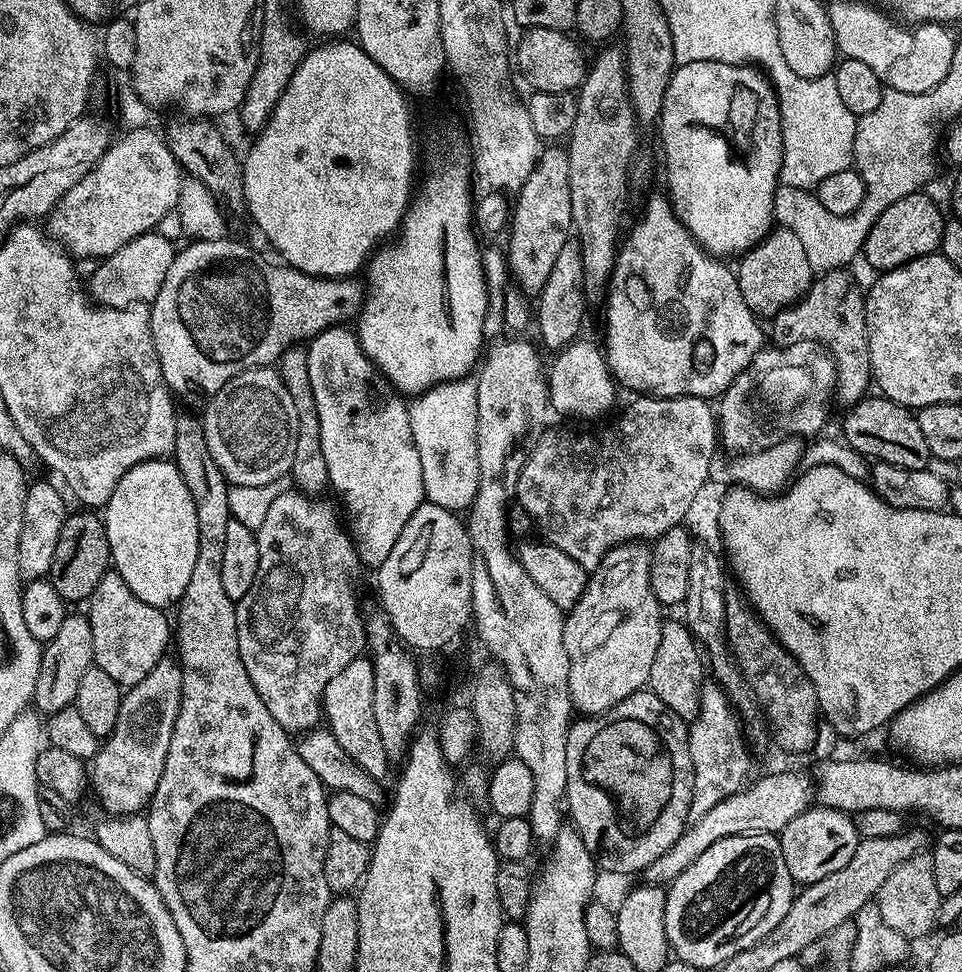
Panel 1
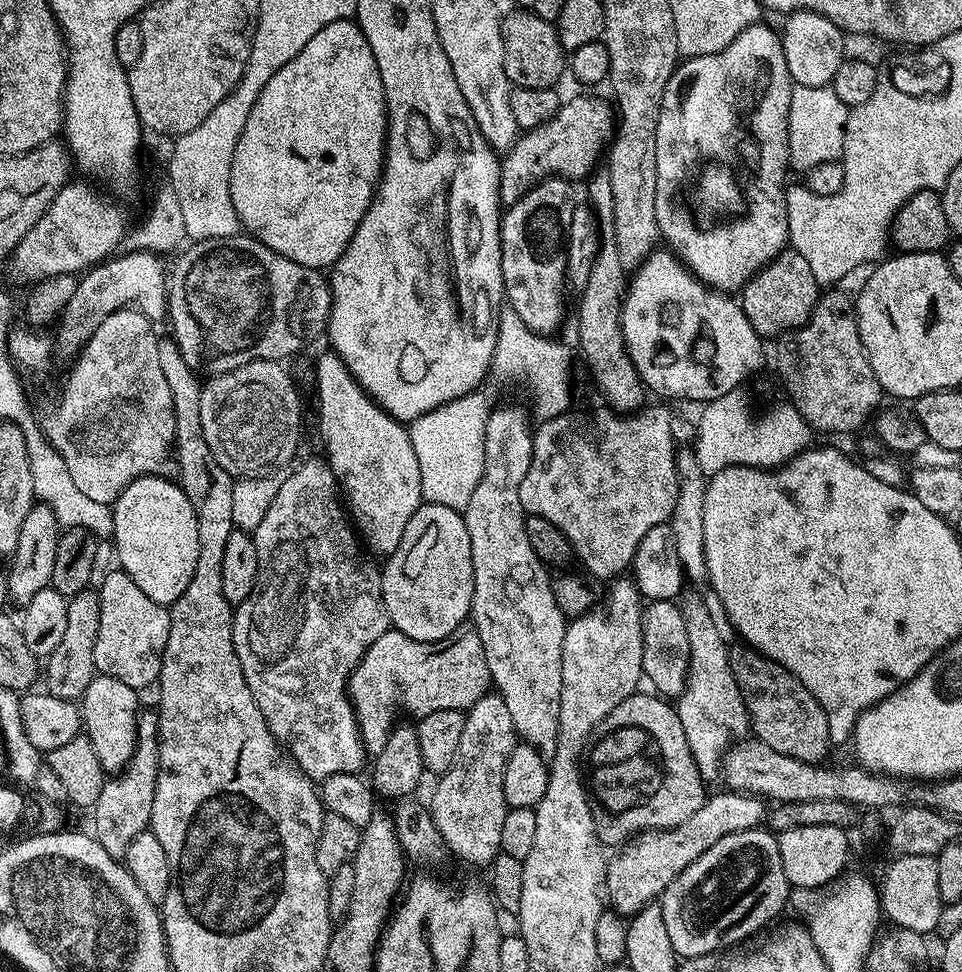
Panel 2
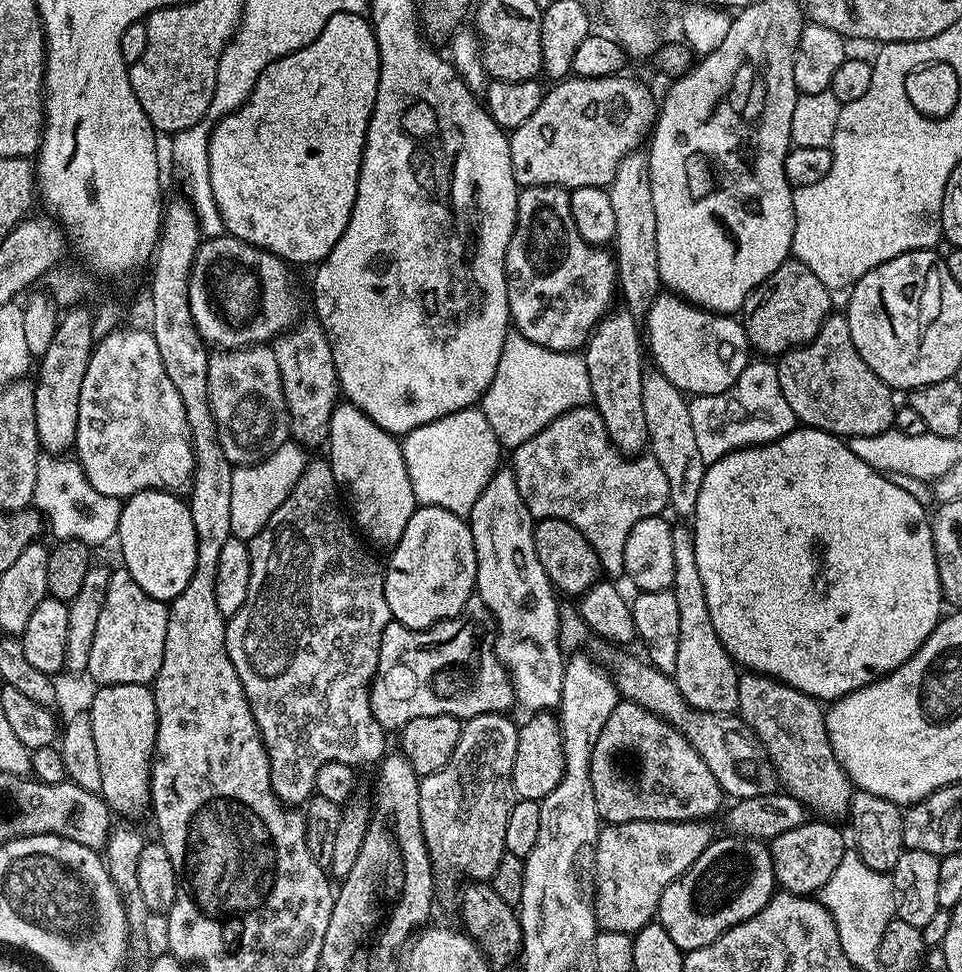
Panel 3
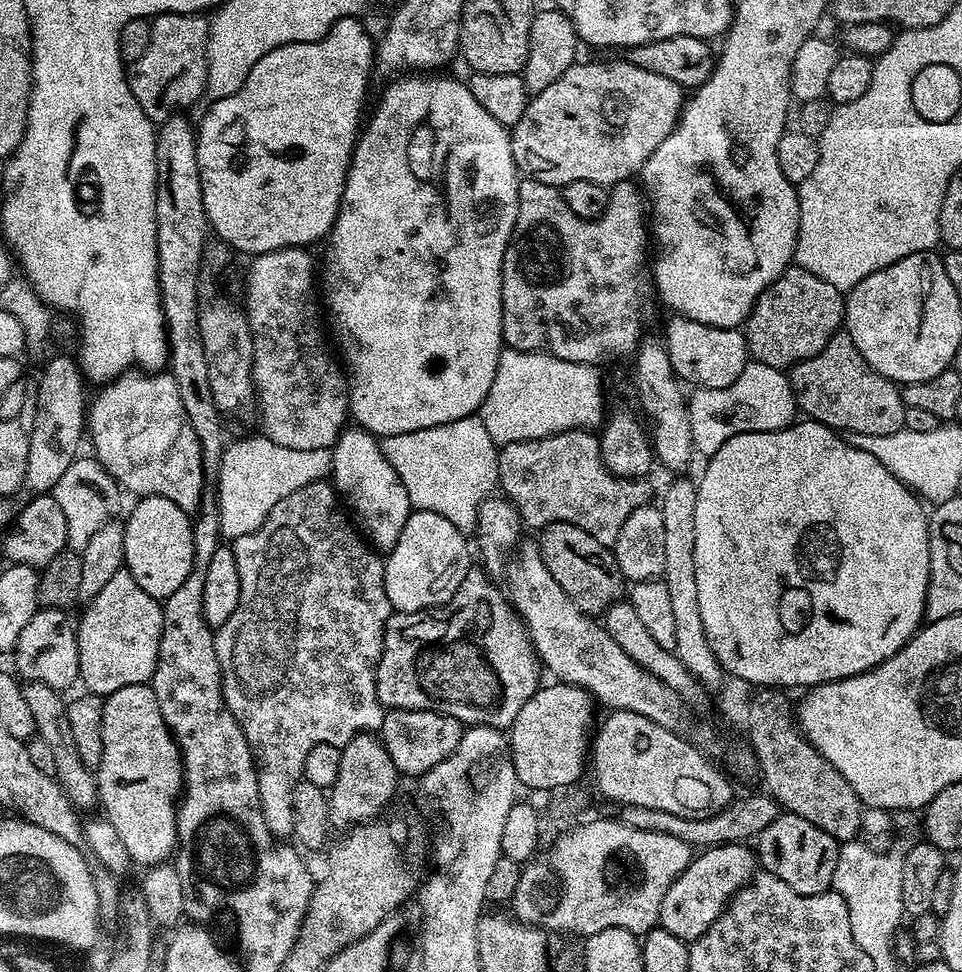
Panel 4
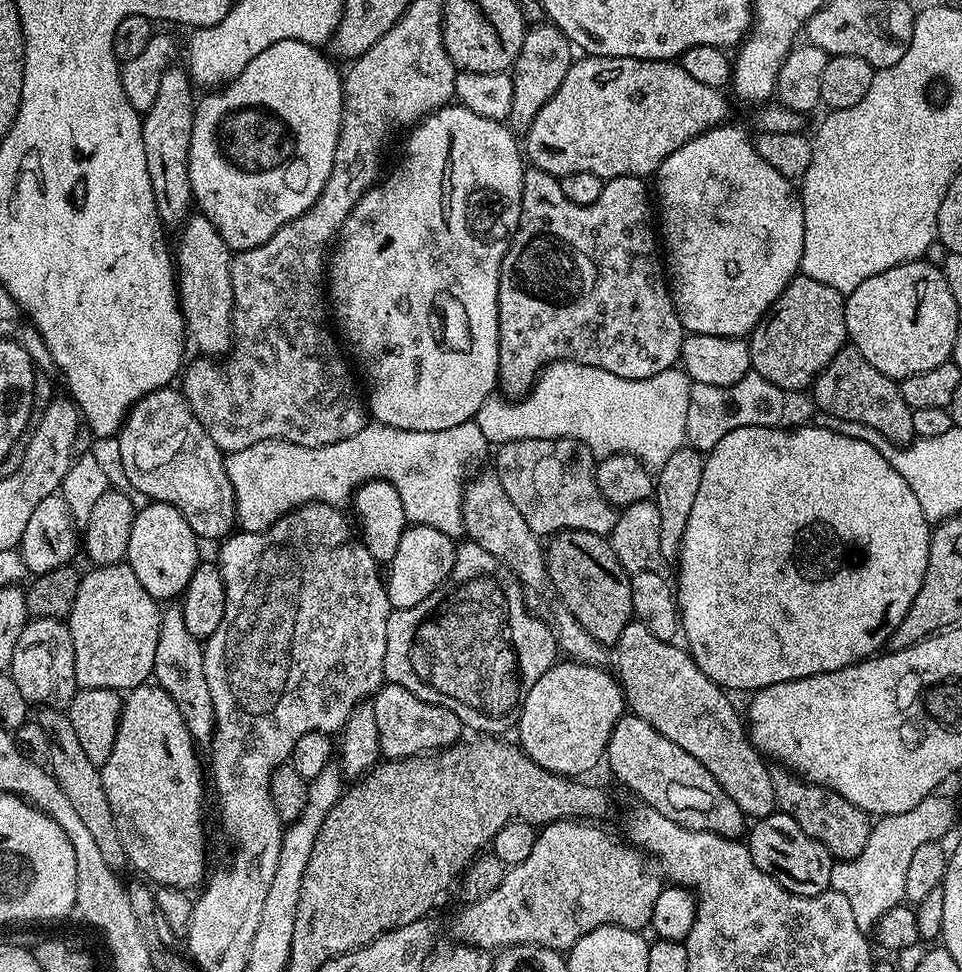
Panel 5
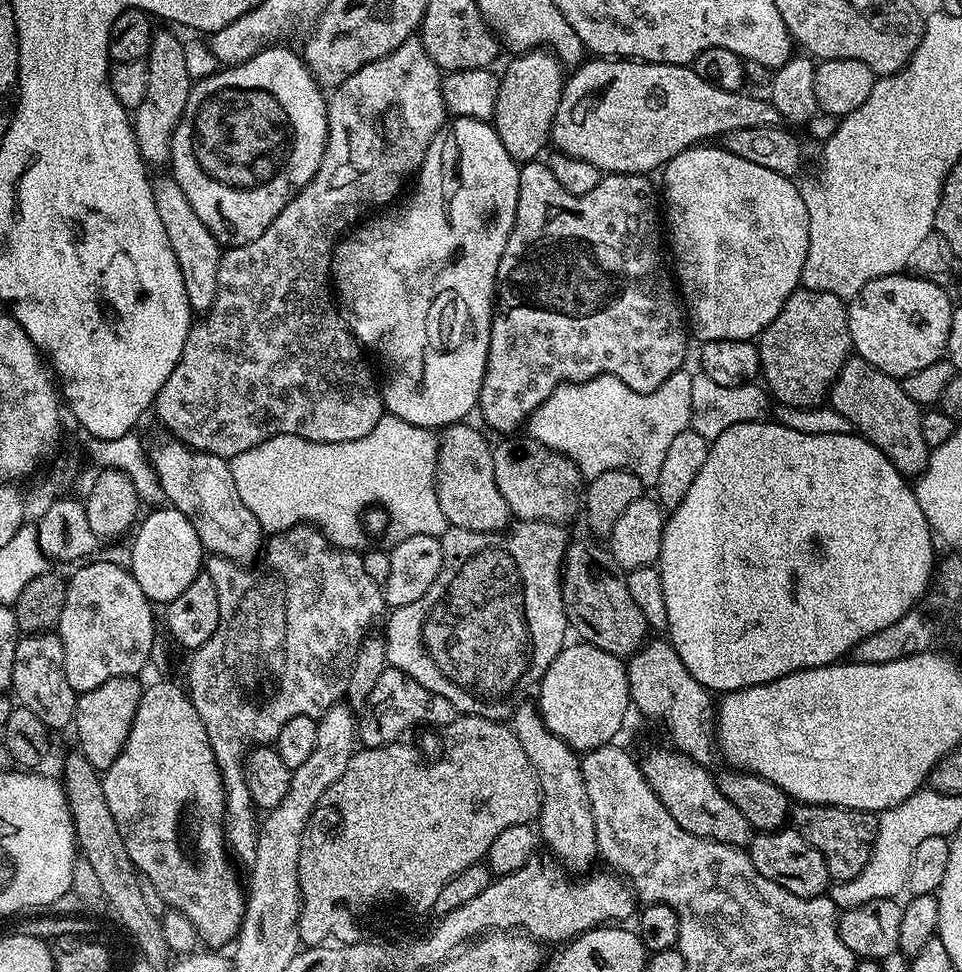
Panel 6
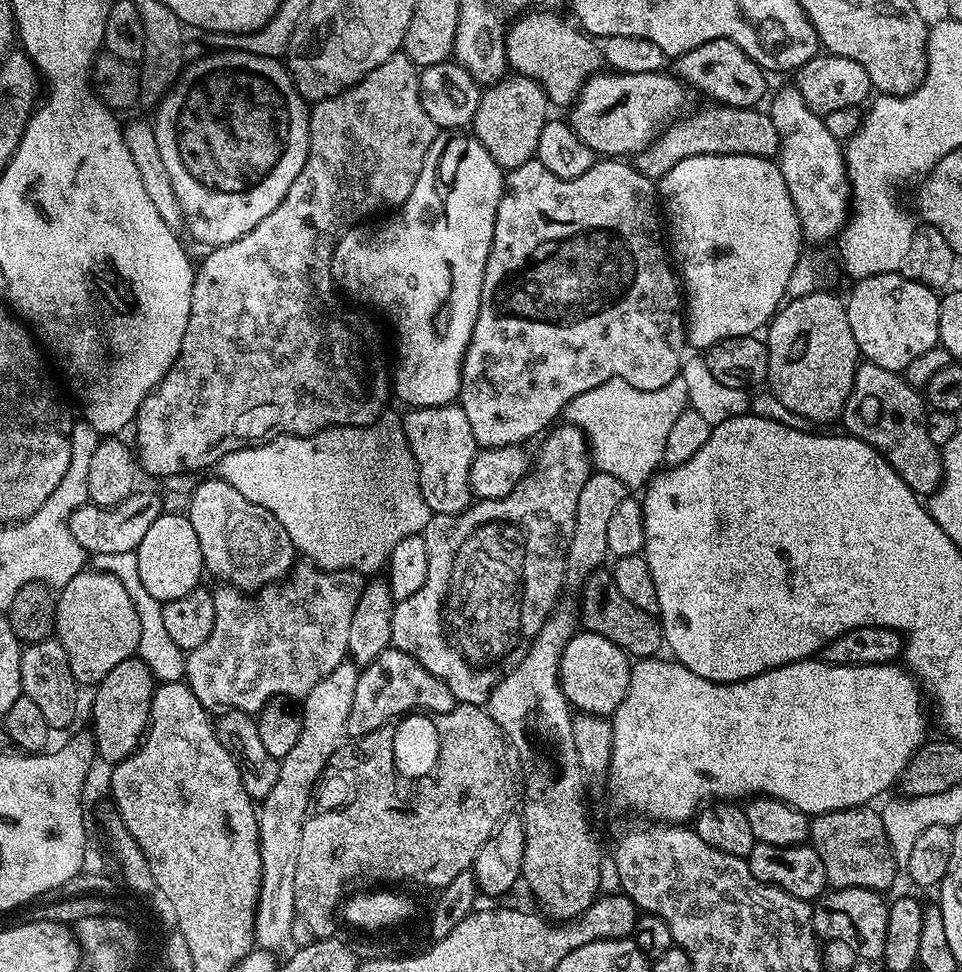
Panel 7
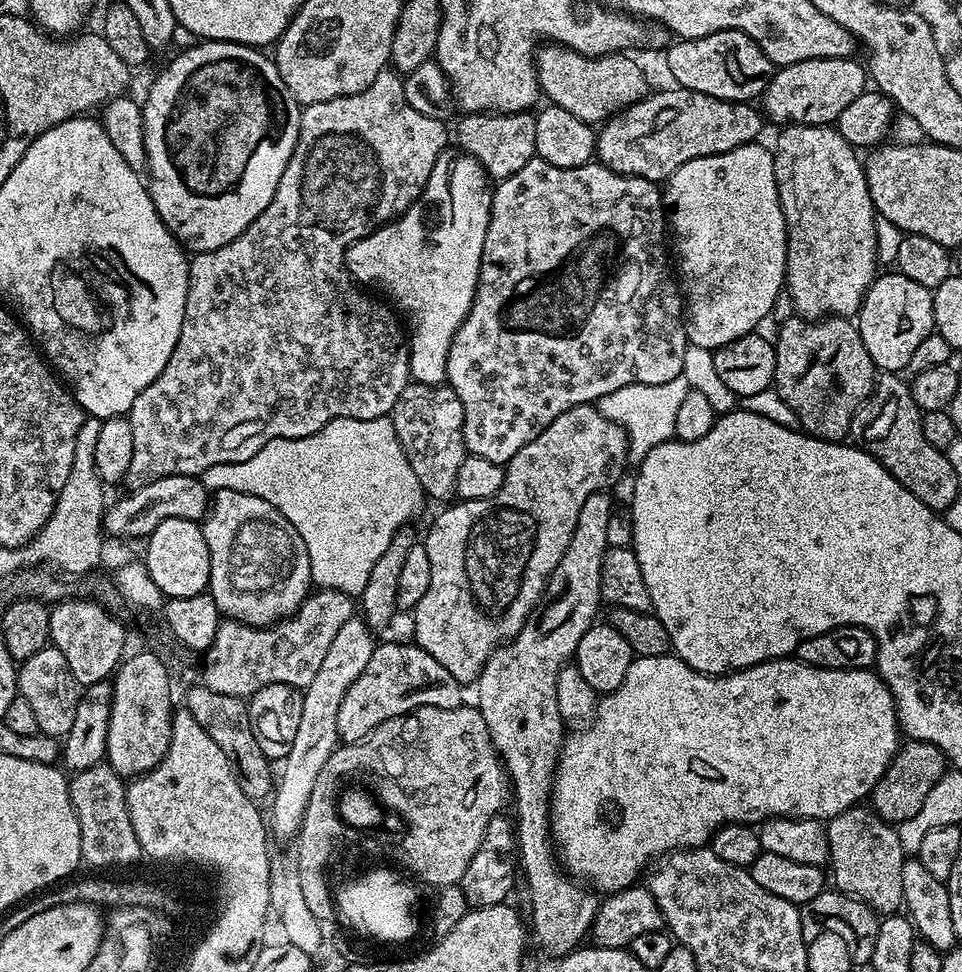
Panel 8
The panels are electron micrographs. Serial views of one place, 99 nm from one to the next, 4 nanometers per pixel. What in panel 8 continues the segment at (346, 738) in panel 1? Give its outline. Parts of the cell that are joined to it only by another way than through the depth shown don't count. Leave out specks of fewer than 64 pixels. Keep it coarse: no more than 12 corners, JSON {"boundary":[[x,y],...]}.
{"boundary":[[579,404],[422,536],[414,643],[462,686],[524,629],[628,435]]}

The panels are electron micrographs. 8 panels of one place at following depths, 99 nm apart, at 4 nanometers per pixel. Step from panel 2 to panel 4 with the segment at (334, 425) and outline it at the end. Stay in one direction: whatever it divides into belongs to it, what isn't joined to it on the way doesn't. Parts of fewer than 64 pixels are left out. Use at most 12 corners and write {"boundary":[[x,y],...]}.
{"boundary":[[348,426],[331,483],[363,539],[391,552],[413,507],[380,440]]}

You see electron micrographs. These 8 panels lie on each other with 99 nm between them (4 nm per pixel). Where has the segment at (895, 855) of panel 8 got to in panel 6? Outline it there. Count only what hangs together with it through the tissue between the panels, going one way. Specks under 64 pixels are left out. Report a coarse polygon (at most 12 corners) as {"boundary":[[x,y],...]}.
{"boundary":[[797,803],[790,820],[833,881],[870,862],[874,812]]}

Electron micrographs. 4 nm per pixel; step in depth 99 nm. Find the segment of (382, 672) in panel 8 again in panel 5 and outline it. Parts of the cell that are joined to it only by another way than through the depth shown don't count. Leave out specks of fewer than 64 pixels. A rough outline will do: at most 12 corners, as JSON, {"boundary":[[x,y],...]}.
{"boundary":[[385,683],[371,703],[384,760],[457,743],[454,710]]}

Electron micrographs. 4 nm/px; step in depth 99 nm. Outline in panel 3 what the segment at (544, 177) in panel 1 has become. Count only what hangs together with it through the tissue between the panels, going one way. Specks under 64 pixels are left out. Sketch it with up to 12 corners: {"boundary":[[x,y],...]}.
{"boundary":[[519,189],[504,259],[510,324],[583,349],[618,296],[569,189]]}

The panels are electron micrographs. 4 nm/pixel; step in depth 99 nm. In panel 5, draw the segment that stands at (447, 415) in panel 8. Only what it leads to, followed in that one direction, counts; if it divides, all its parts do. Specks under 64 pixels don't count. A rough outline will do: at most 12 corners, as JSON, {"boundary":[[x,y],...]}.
{"boundary":[[494,470],[465,483],[467,539],[529,593],[545,587],[546,548]]}

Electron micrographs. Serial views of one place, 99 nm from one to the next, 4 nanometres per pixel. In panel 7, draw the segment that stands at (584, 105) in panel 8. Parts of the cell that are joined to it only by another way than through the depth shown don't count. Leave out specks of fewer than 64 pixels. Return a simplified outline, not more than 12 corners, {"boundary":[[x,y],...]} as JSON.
{"boundary":[[556,10],[507,25],[513,73],[571,106],[602,68],[600,45]]}

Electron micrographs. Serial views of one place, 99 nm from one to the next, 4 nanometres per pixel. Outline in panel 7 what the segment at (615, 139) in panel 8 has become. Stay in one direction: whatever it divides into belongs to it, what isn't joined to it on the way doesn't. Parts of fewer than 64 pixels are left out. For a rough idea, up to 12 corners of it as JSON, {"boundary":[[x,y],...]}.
{"boundary":[[711,106],[664,129],[634,166],[664,176],[691,156],[772,158],[767,111]]}

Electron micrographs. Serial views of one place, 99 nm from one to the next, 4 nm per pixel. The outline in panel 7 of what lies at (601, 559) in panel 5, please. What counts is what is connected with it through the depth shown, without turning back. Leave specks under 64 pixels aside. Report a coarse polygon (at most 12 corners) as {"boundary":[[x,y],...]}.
{"boundary":[[611,571],[583,581],[578,620],[629,658],[655,657],[659,619],[614,586]]}

